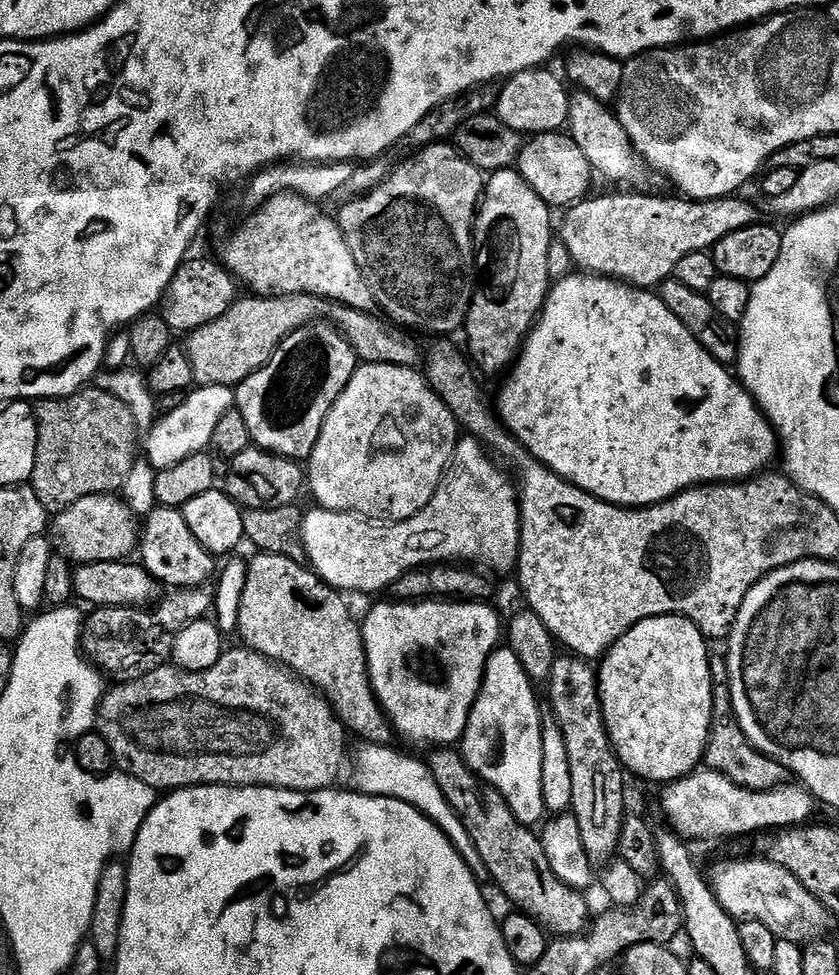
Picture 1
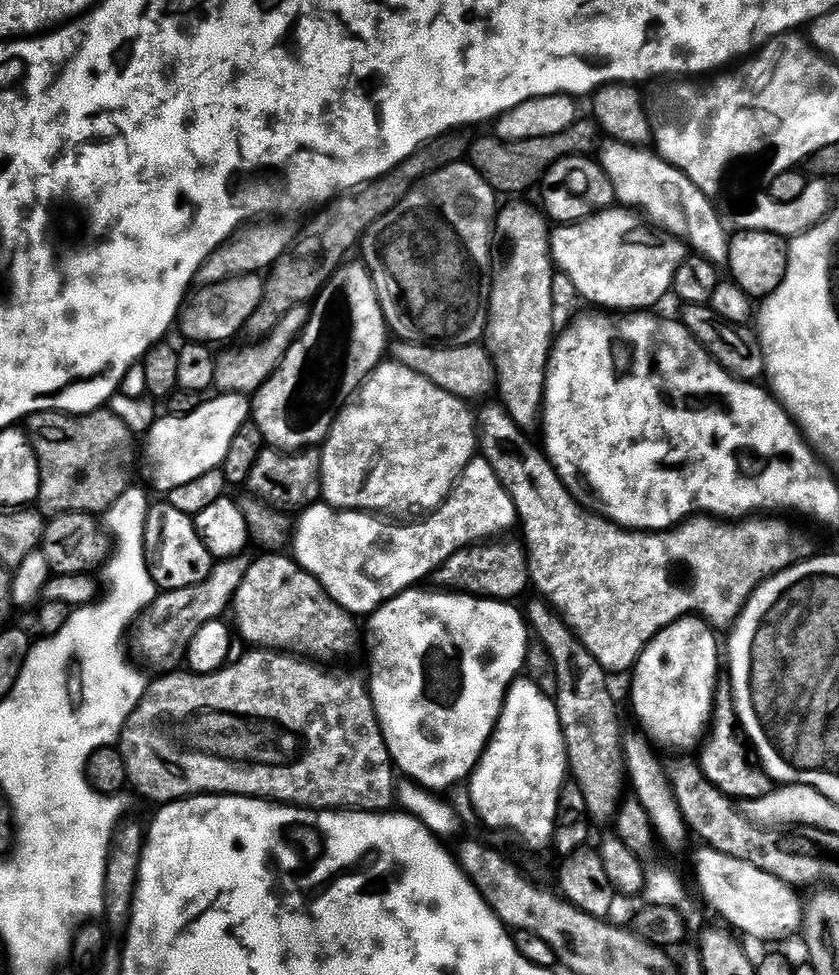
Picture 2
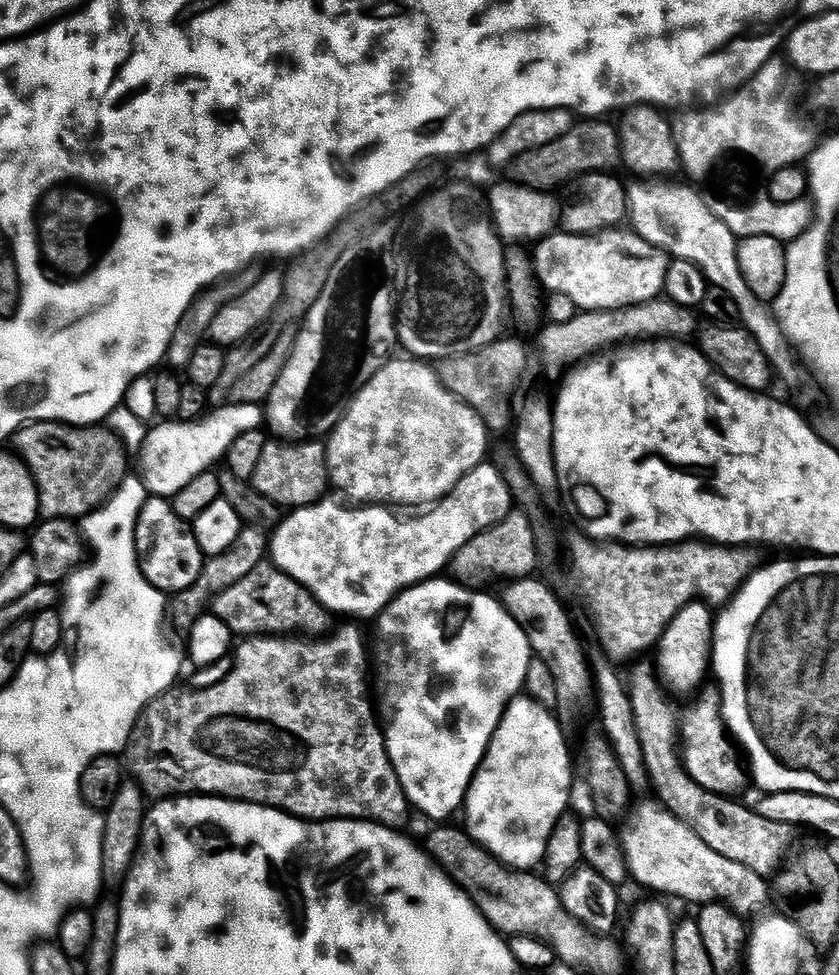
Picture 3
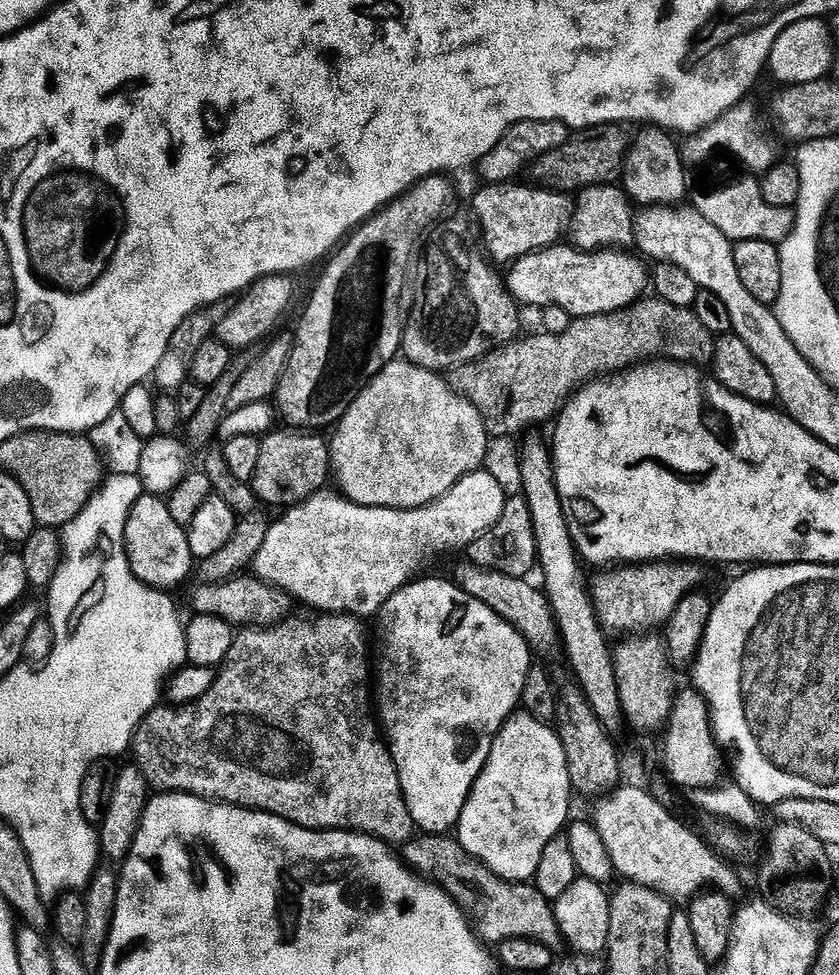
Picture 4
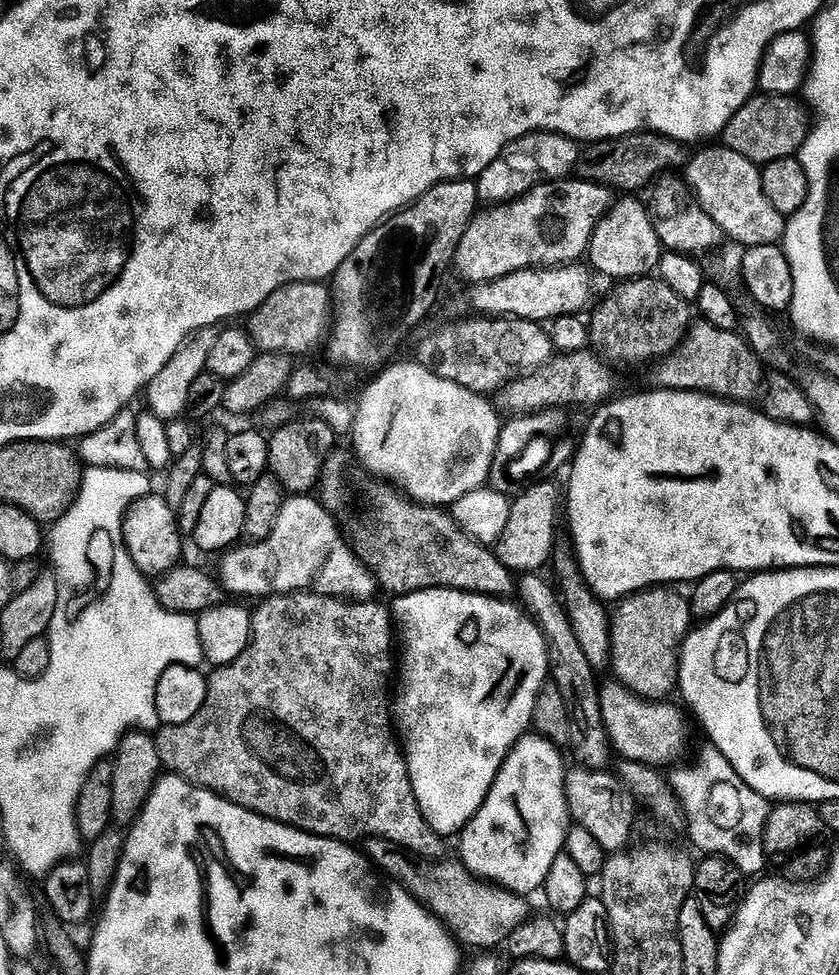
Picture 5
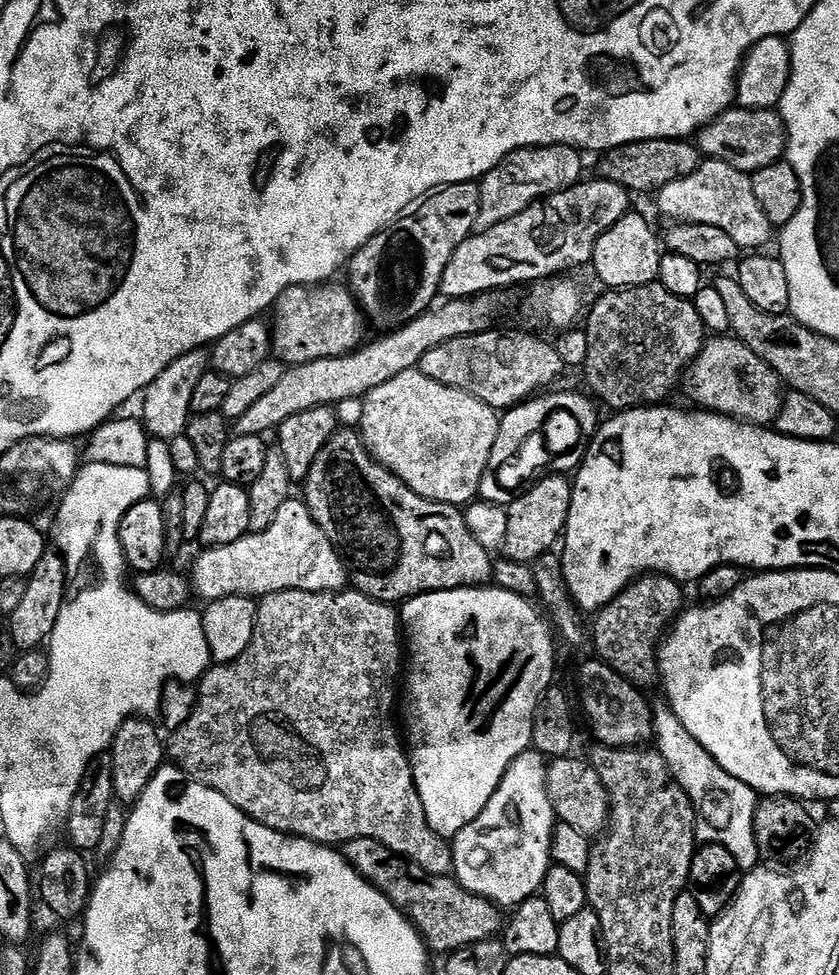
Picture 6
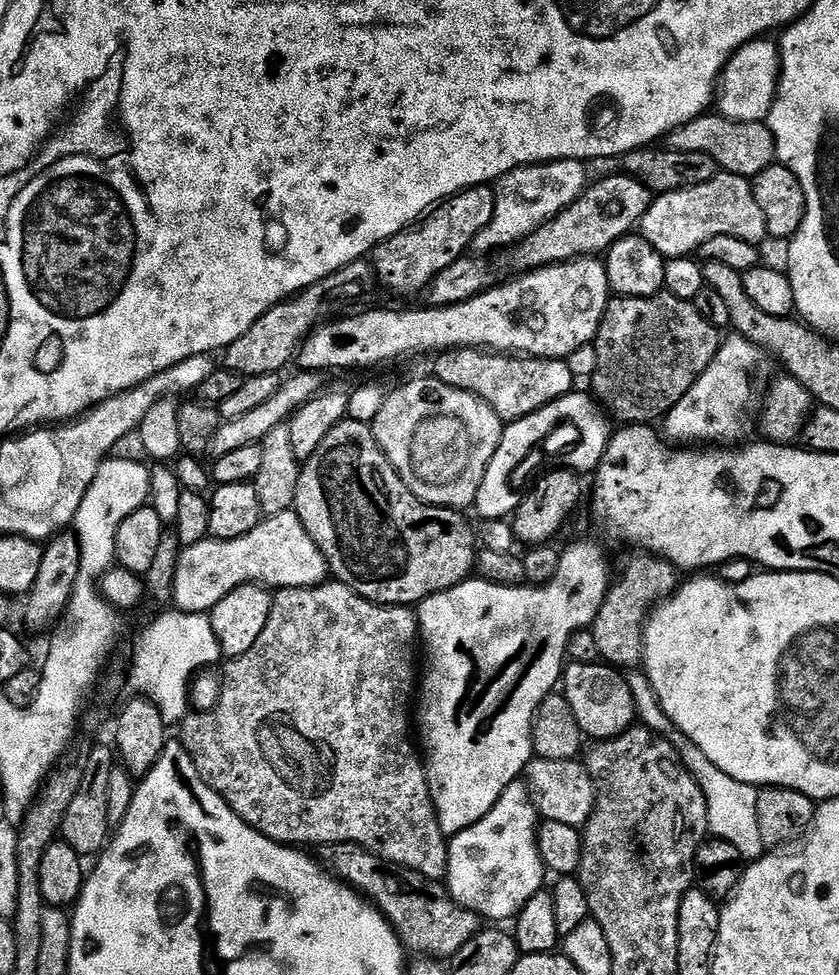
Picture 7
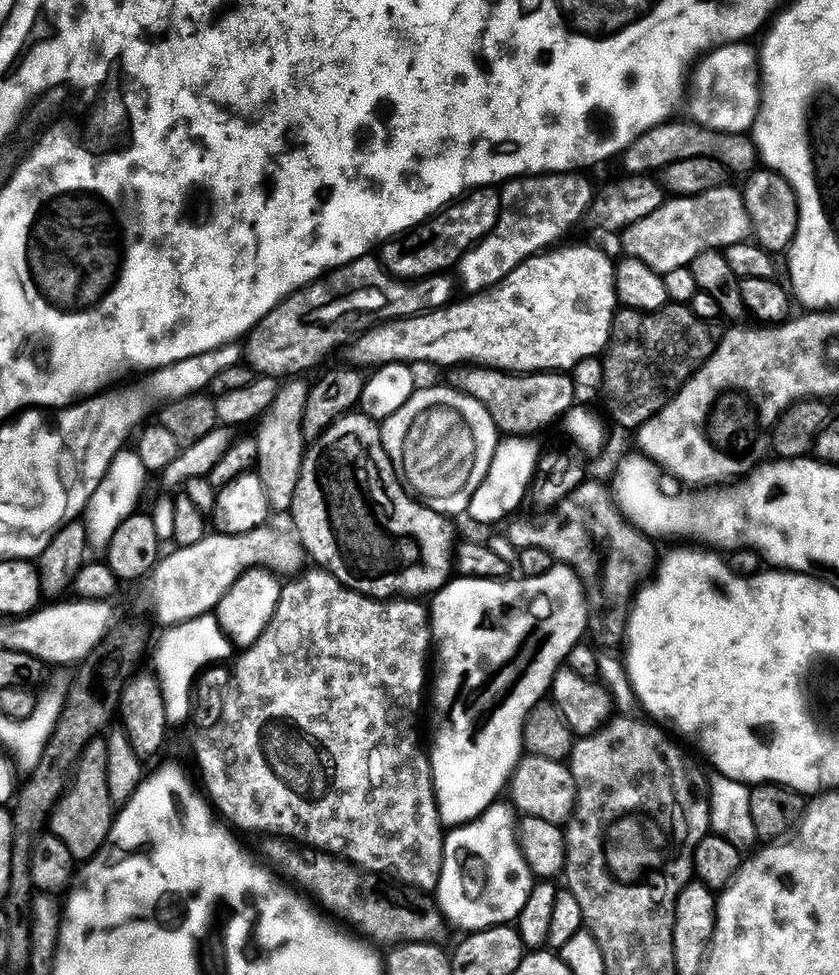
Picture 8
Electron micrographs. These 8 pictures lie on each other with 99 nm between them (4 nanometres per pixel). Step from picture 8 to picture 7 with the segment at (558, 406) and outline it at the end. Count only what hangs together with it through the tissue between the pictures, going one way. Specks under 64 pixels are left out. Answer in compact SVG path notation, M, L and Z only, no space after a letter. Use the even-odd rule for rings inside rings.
M477 348L451 349L439 353L435 360L435 379L451 388L480 397L480 400L491 405L504 422L519 420L536 412L547 403L572 392L576 383L576 377L564 360L521 357Z

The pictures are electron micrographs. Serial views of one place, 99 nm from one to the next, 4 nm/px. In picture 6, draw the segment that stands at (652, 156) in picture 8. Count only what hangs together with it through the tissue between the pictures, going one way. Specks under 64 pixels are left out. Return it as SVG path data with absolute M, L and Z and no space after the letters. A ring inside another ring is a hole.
M733 106L700 129L694 143L705 157L721 160L736 170L754 174L766 166L781 163L788 146L788 134L779 111Z

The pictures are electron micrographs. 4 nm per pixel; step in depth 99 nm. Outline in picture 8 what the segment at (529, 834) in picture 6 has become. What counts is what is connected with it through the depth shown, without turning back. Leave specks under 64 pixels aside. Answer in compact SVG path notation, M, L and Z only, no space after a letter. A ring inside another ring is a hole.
M507 803L492 804L474 821L453 827L444 838L444 865L434 899L440 905L440 913L449 925L461 928L461 933L471 934L487 928L499 928L519 921L522 906L530 898L534 877L526 858L520 850L516 825L518 816Z

